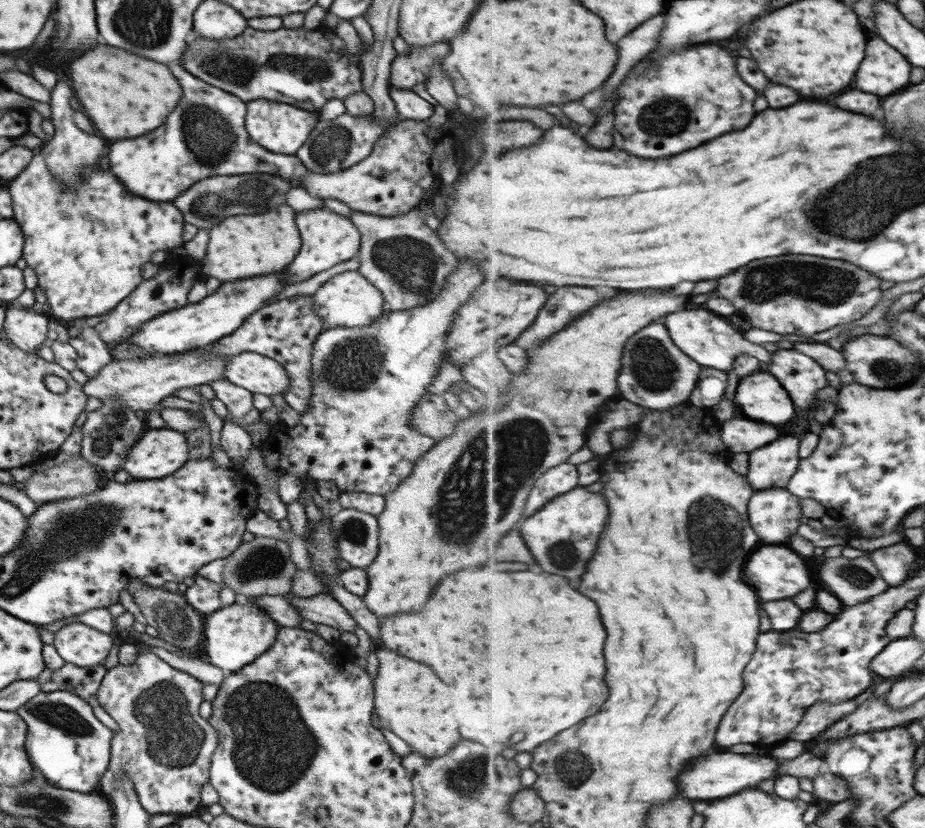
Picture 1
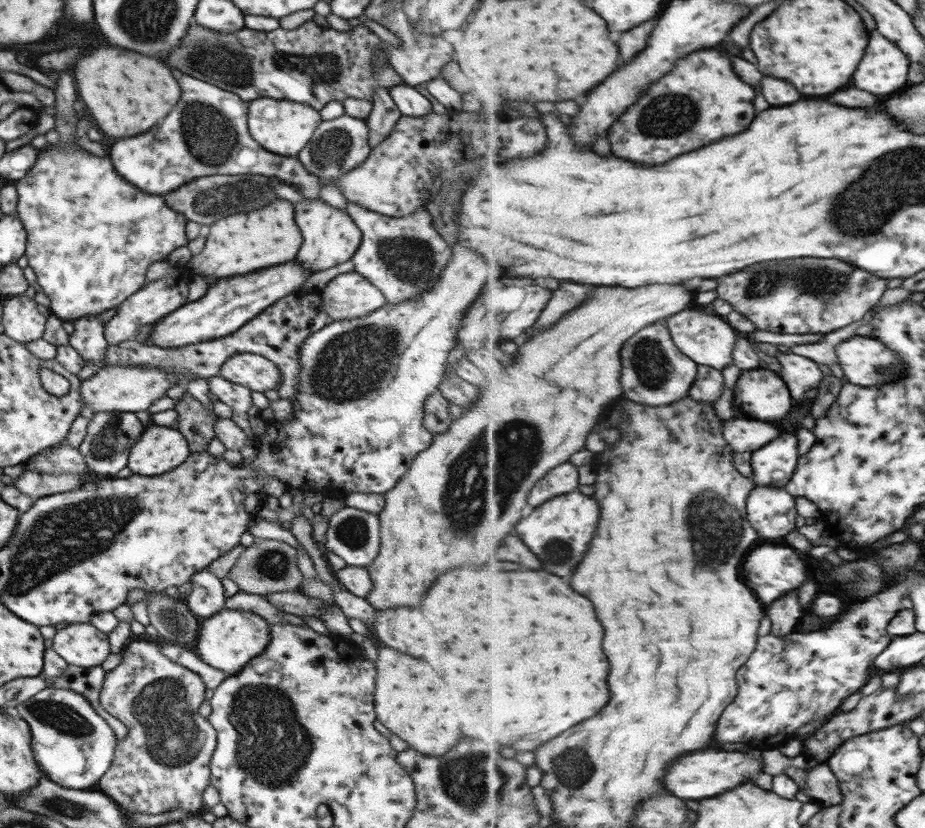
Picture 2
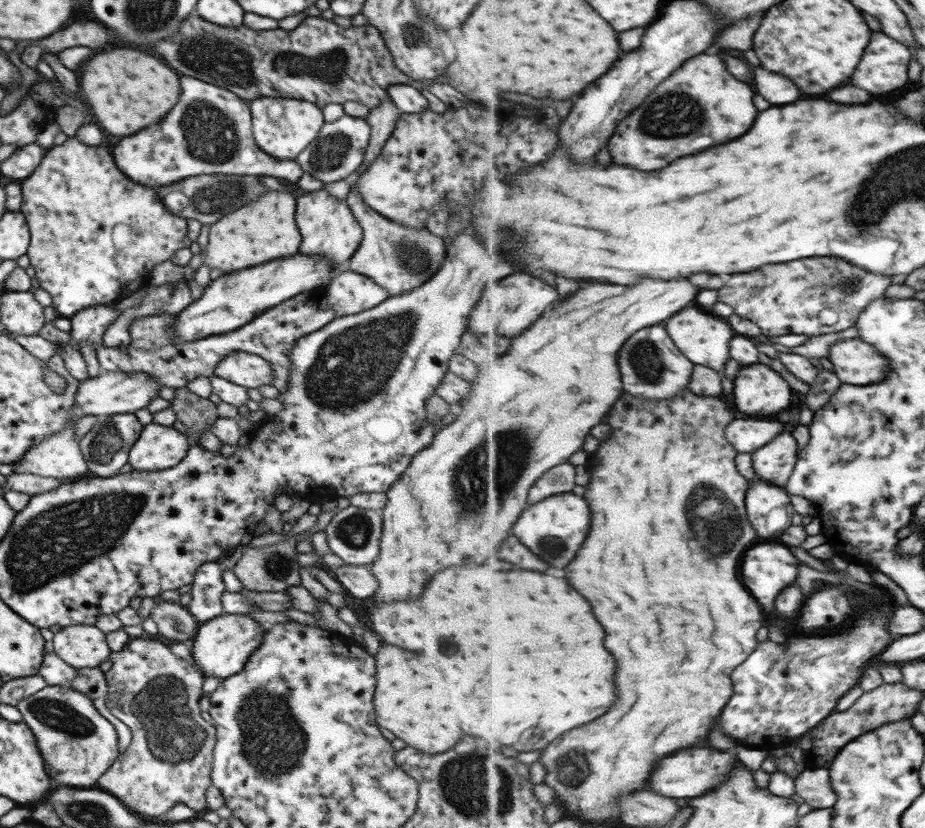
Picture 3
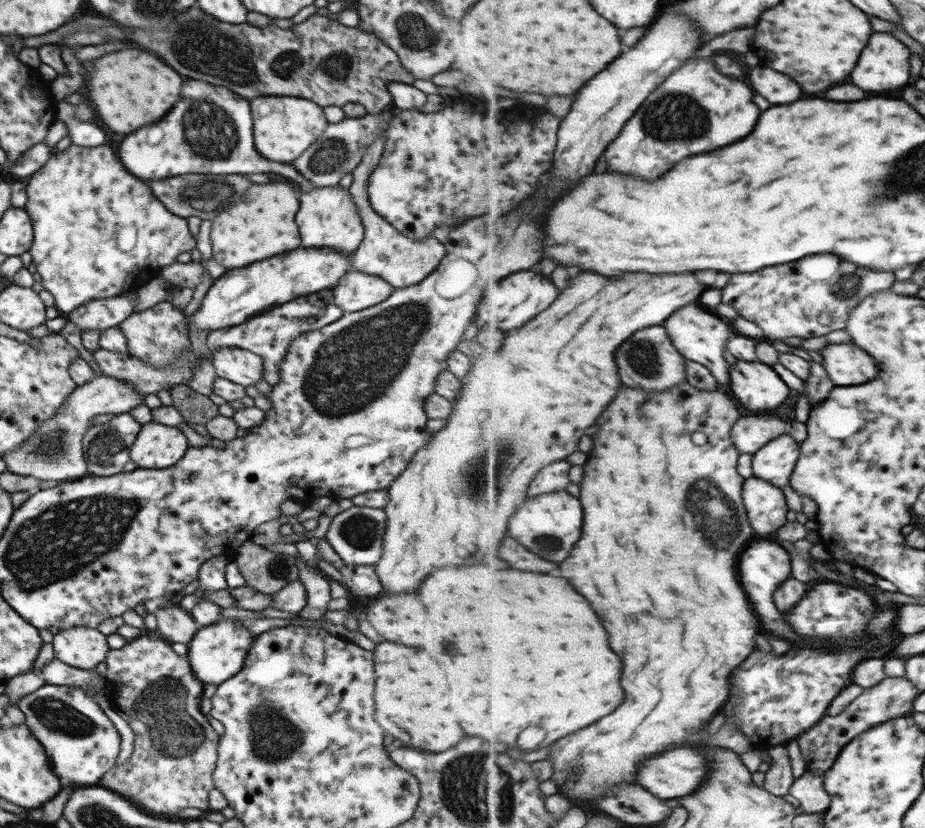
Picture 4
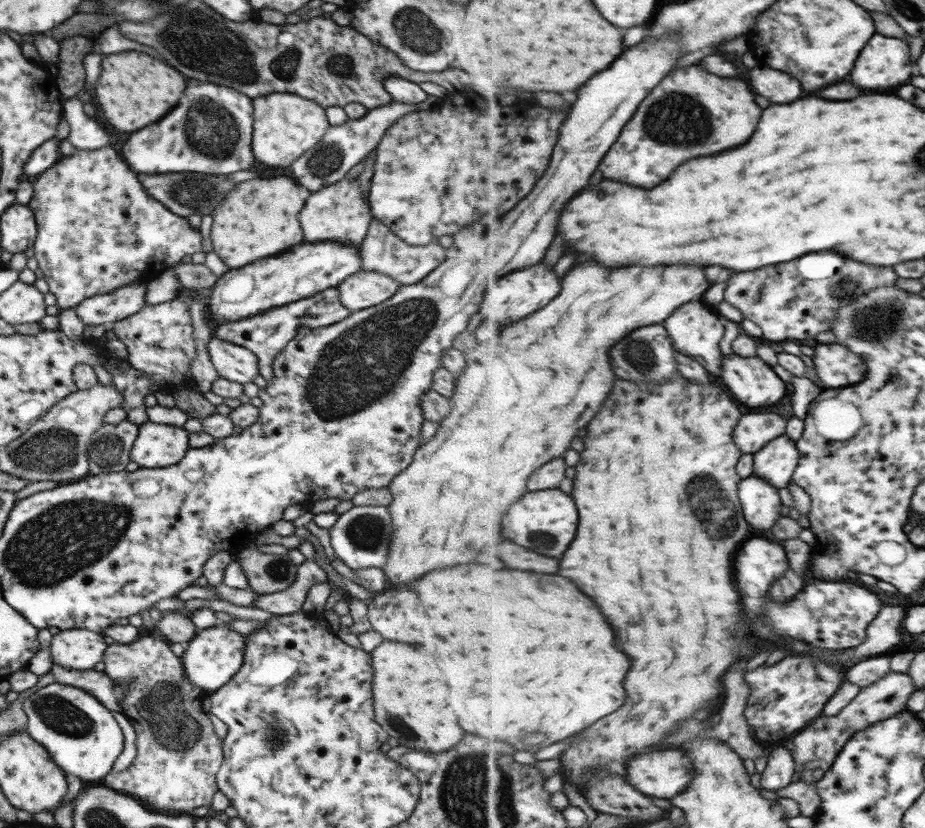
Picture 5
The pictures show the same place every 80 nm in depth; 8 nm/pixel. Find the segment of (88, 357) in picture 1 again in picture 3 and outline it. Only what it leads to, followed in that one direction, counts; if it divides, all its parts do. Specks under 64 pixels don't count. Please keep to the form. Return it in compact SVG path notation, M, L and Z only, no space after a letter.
M117 302L88 306L86 309L78 310L69 318L70 338L79 348L81 348L80 343L85 342L83 340L94 344L94 350L103 347L102 334L120 314Z

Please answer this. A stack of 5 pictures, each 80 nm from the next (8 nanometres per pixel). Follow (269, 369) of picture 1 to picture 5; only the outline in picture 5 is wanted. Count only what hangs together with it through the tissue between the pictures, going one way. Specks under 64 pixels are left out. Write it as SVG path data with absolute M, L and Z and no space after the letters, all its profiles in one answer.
M213 332L208 340L207 355L219 377L244 385L257 376L257 357L249 350L223 342Z

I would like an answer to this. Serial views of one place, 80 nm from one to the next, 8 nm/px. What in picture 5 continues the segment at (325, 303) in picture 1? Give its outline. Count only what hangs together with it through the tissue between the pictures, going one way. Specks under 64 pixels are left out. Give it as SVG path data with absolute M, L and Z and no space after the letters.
M360 270L344 279L336 290L339 302L346 309L358 311L391 298L399 288L395 280L383 274Z

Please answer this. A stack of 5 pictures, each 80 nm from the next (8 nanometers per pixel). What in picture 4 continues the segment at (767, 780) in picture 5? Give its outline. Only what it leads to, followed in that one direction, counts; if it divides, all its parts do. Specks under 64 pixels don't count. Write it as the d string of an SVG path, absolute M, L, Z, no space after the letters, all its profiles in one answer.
M781 745L779 748L771 750L771 760L773 764L767 770L764 787L770 791L771 794L777 796L785 796L789 794L795 776L793 776L793 766L791 766L791 758L787 748Z

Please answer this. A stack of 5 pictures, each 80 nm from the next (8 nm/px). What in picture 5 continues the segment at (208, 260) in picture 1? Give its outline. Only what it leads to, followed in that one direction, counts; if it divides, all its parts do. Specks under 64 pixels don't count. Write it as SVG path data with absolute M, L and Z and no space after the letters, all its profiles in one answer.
M285 176L255 178L235 184L213 210L213 224L209 232L212 252L229 269L241 268L253 260L273 256L303 240L303 232L297 222L297 214L303 206L299 186Z

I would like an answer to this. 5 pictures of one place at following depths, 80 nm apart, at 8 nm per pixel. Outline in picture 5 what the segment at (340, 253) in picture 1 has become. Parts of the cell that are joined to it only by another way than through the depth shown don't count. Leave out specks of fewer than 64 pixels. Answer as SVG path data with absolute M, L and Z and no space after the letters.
M343 177L313 192L305 200L303 210L299 212L299 224L303 230L303 240L307 242L343 242L357 248L367 233L370 216L368 202L362 197L362 188L358 182Z

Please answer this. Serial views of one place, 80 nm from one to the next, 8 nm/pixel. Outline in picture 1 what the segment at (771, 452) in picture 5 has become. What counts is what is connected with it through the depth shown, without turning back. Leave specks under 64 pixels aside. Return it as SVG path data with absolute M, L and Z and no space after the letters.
M787 436L750 453L750 471L746 477L755 490L787 488L803 459L799 458L799 442L795 436Z

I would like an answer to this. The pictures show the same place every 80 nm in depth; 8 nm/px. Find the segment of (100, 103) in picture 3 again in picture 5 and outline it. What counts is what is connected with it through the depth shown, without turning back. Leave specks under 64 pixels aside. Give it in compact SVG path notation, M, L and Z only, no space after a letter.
M119 52L109 54L101 60L101 74L95 86L95 100L105 120L121 132L139 130L151 122L163 118L181 98L185 78L173 68L153 60L147 54Z

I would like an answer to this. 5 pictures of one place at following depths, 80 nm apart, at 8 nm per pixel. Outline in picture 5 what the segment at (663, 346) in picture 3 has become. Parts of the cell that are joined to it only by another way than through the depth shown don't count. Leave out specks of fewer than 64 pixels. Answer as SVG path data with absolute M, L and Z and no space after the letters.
M663 324L635 330L635 334L629 334L627 338L623 338L623 342L615 344L615 350L611 350L611 358L615 360L615 372L619 378L655 380L655 382L667 382L667 378L679 373L675 354L677 351L669 334L667 334L667 330L663 328Z

